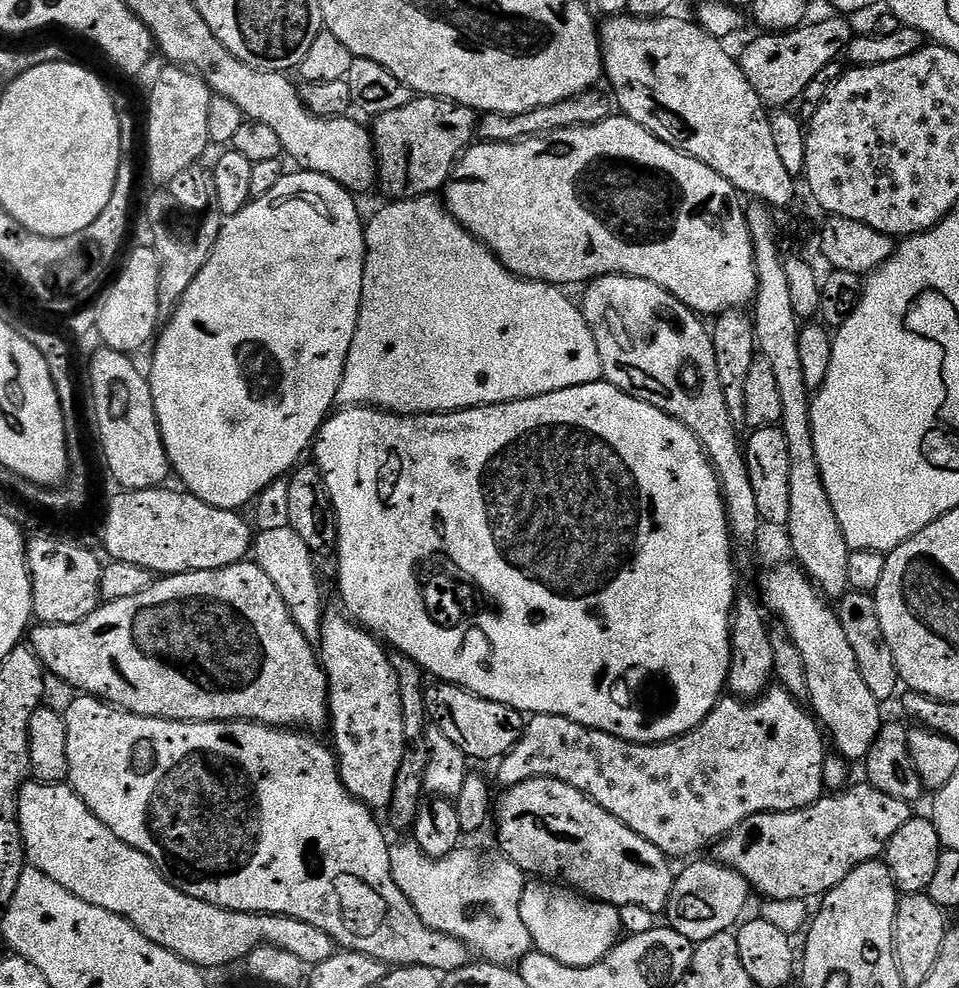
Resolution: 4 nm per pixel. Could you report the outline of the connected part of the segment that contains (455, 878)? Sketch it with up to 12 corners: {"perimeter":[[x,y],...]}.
{"perimeter":[[412,838],[390,870],[426,926],[481,961],[533,951],[526,873],[461,846],[435,860]]}

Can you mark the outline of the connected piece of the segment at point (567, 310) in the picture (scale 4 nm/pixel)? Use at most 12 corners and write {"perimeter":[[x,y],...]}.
{"perimeter":[[435,195],[364,229],[336,404],[597,383],[592,325]]}

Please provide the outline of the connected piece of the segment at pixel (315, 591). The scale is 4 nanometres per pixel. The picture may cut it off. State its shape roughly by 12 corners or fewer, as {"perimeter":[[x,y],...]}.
{"perimeter":[[290,526],[259,531],[252,558],[304,636],[324,617],[315,557]]}

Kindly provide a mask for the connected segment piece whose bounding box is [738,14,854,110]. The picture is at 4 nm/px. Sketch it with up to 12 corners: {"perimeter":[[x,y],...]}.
{"perimeter":[[843,15],[760,34],[738,63],[765,105],[795,105],[854,31]]}

